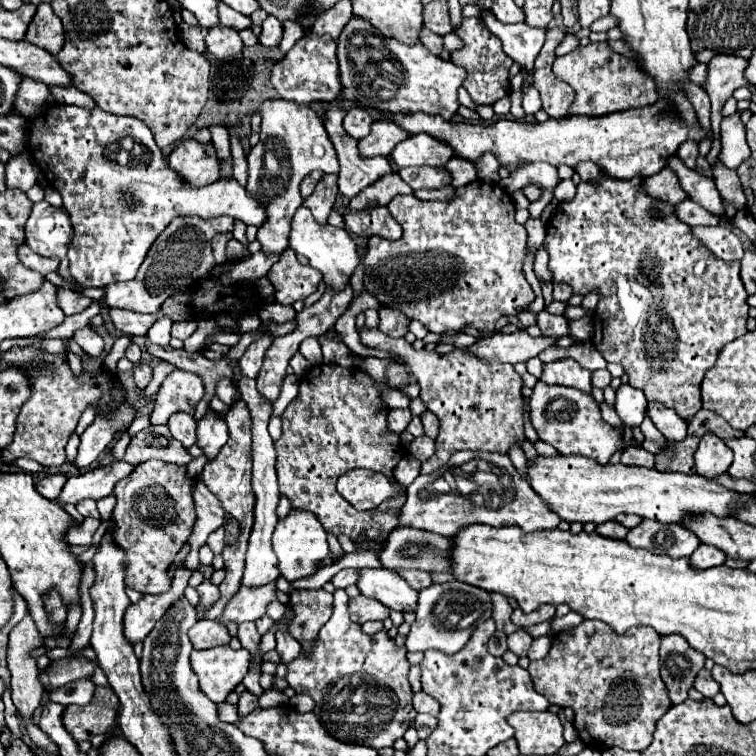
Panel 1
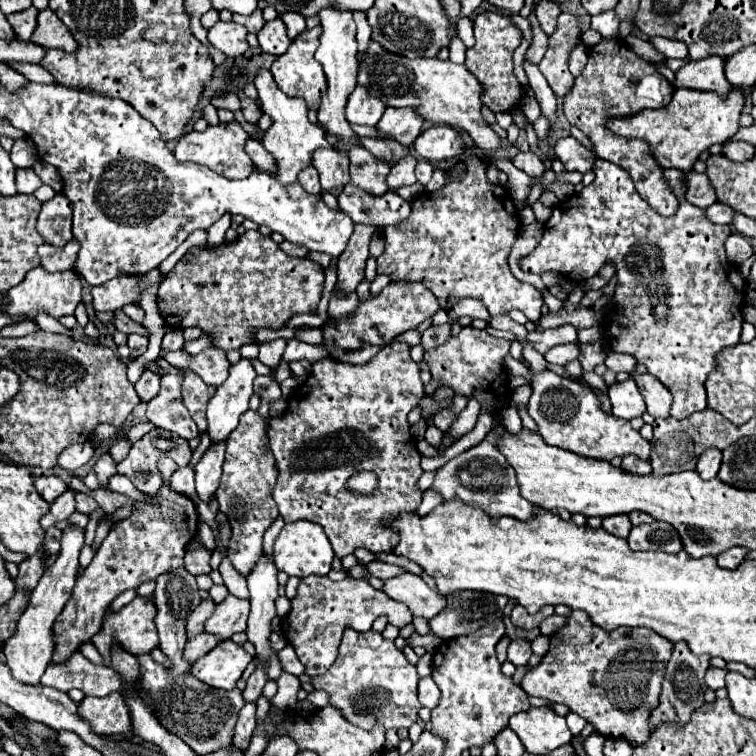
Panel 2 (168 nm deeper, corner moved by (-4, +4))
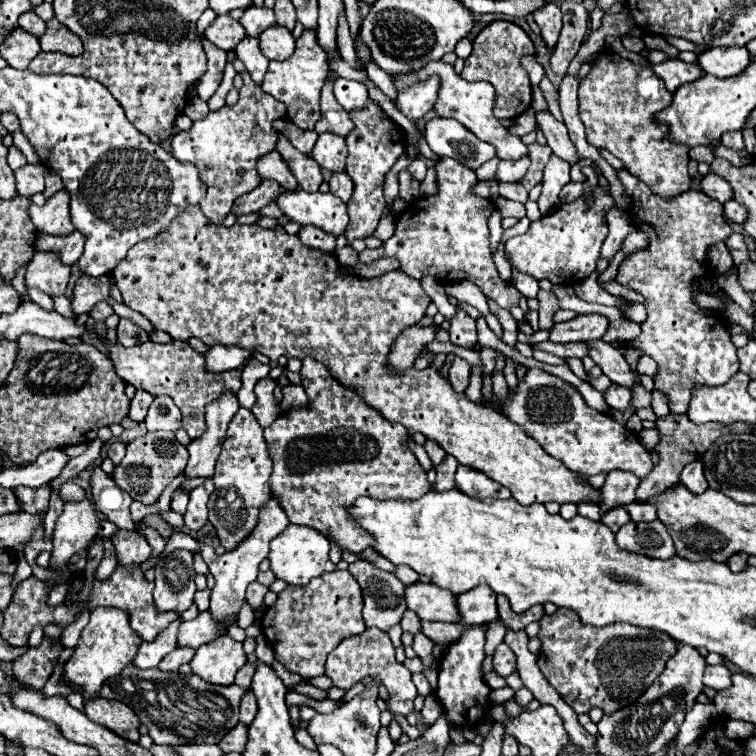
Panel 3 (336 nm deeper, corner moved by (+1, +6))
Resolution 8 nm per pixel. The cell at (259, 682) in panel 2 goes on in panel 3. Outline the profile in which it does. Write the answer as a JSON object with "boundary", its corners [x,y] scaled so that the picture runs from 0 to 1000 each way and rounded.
{"boundary":[[[328,911],[317,927],[317,954],[328,959],[339,948],[339,943],[341,943],[341,930],[339,930],[336,917]]]}

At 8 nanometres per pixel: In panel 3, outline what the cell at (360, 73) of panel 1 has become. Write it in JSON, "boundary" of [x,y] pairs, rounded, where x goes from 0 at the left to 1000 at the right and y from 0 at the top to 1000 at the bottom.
{"boundary":[[[569,81],[563,89],[553,91],[553,94],[542,94],[542,97],[537,97],[537,99],[524,99],[524,102],[519,102],[519,107],[521,107],[524,120],[534,120],[534,118],[545,115],[548,110],[556,110],[556,107],[569,104],[571,99],[582,102],[582,120],[579,120],[579,131],[577,131],[577,139],[574,139],[574,147],[577,147],[579,155],[598,155],[598,157],[608,160],[616,171],[622,171],[632,184],[656,192],[656,200],[659,200],[659,208],[661,208],[661,210],[685,210],[685,208],[690,208],[690,205],[698,202],[698,197],[696,197],[696,192],[688,187],[688,181],[675,179],[675,176],[661,165],[661,160],[651,152],[653,118],[651,118],[651,112],[646,112],[643,107],[619,110],[619,107],[614,107],[614,104],[601,94],[598,86],[590,86],[590,83],[585,83],[585,81]]]}

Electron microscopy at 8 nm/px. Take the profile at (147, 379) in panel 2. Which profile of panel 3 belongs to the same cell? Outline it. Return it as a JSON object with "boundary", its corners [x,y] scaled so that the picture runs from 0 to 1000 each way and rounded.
{"boundary":[[[183,515],[183,517],[177,520],[177,525],[175,525],[175,536],[172,536],[169,552],[177,554],[177,557],[188,557],[188,554],[193,552],[193,544],[196,544],[196,536],[201,533],[201,528],[204,528],[204,525],[201,525],[196,517]]]}

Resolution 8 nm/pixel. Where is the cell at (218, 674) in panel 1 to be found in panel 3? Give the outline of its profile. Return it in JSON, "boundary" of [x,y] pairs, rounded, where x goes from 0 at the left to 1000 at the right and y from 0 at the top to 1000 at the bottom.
{"boundary":[[[302,840],[259,858],[251,874],[254,890],[283,906],[307,906],[312,888],[325,877],[325,864],[320,851],[304,845]]]}

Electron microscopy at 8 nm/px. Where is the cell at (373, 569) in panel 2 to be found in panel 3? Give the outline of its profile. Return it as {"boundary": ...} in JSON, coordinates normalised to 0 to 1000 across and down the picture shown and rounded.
{"boundary":[[[524,747],[521,750],[521,761],[534,771],[534,774],[545,774],[553,766],[553,758],[548,753],[540,753],[537,747]]]}

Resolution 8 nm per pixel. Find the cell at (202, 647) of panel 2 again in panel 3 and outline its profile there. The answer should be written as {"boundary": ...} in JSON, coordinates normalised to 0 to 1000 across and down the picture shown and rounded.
{"boundary":[[[235,856],[235,858],[230,858],[228,864],[222,864],[222,869],[217,869],[217,874],[212,874],[212,885],[214,888],[235,888],[235,882],[241,880],[241,877],[251,877],[251,872],[257,869],[257,861],[259,858],[254,858],[254,856]]]}

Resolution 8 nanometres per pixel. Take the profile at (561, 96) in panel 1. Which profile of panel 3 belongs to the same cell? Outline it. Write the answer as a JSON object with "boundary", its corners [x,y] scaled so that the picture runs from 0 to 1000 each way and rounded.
{"boundary":[[[743,1],[741,12],[746,17],[746,36],[741,41],[735,62],[730,65],[728,91],[738,102],[746,102],[778,41],[778,17],[767,1]]]}

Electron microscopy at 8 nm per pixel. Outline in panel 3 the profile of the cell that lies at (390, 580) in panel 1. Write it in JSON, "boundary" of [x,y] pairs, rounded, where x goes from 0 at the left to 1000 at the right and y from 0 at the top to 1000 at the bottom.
{"boundary":[[[550,769],[548,774],[540,774],[534,784],[534,795],[540,806],[545,806],[558,821],[603,824],[608,819],[603,811],[601,787],[571,771]]]}

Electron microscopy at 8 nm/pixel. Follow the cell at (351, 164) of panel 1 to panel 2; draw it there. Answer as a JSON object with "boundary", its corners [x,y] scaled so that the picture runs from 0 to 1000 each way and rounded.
{"boundary":[[[430,9],[422,15],[425,25],[425,60],[417,70],[417,78],[427,86],[427,94],[433,99],[433,120],[425,128],[422,142],[422,165],[433,168],[435,176],[446,179],[448,200],[462,200],[472,192],[472,179],[464,173],[459,157],[456,157],[456,136],[462,123],[472,112],[472,54],[470,54],[470,28],[467,15],[448,15],[446,9]]]}

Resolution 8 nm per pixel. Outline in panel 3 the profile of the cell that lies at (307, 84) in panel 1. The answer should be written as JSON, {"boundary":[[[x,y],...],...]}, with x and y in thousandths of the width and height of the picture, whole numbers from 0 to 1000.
{"boundary":[[[402,38],[399,49],[392,54],[392,65],[389,70],[376,78],[376,81],[357,81],[357,89],[352,94],[352,102],[349,102],[349,110],[347,110],[347,118],[360,126],[362,131],[373,134],[381,144],[381,157],[397,168],[397,171],[415,171],[415,163],[423,157],[423,118],[429,112],[429,102],[434,102],[434,86],[429,86],[429,67],[423,65],[421,54],[418,54],[418,44],[415,38]]]}

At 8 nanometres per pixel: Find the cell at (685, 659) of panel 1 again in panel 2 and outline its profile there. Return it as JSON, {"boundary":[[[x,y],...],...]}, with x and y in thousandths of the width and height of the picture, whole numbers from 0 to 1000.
{"boundary":[[[893,851],[890,856],[890,866],[885,872],[882,888],[880,888],[880,898],[877,898],[877,914],[872,922],[872,933],[864,938],[864,946],[858,948],[858,964],[861,970],[874,959],[874,956],[896,956],[896,959],[906,959],[911,956],[911,946],[917,946],[917,940],[922,940],[922,935],[927,935],[933,930],[930,919],[935,914],[935,906],[930,901],[933,888],[938,885],[938,866],[917,866],[909,856],[909,851]]]}

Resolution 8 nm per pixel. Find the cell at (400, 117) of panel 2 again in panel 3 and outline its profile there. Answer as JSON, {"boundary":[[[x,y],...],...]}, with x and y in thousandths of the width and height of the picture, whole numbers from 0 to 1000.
{"boundary":[[[577,102],[561,107],[558,112],[545,112],[537,120],[529,120],[521,139],[524,144],[537,152],[545,163],[550,163],[553,157],[558,157],[571,139],[577,136],[577,123],[579,123],[579,107]]]}

